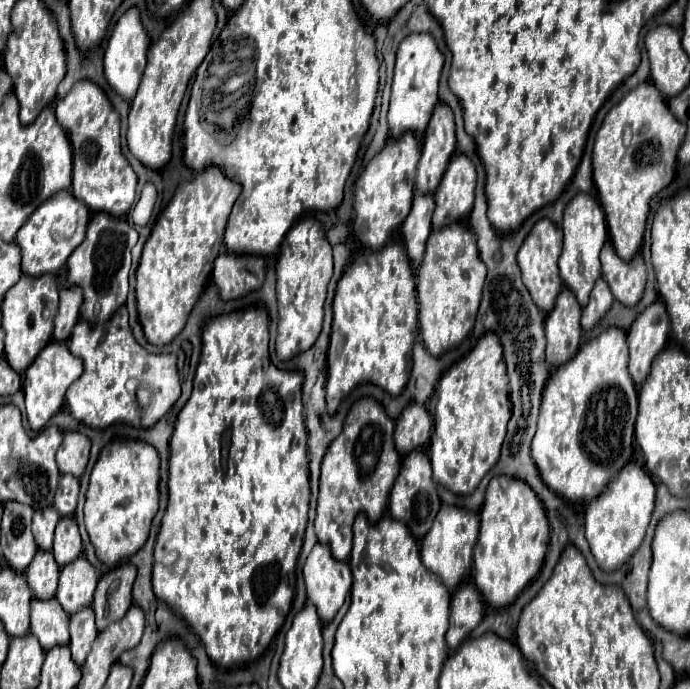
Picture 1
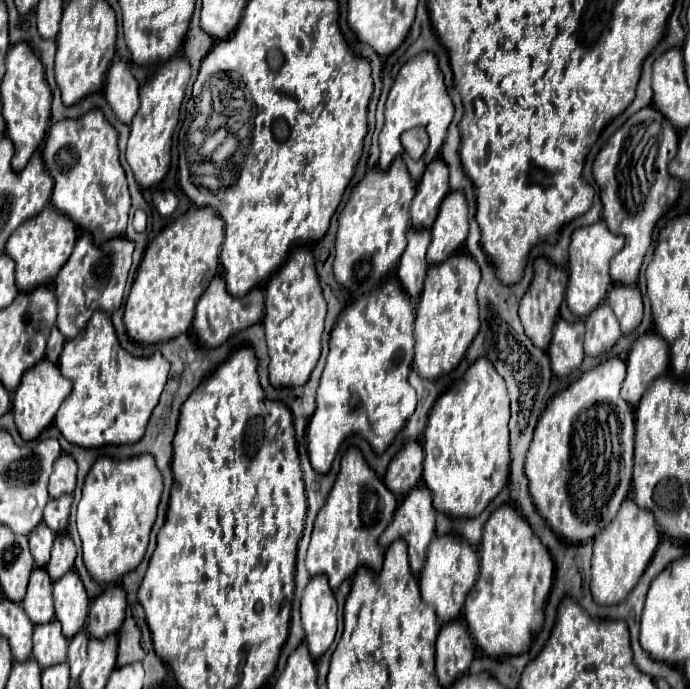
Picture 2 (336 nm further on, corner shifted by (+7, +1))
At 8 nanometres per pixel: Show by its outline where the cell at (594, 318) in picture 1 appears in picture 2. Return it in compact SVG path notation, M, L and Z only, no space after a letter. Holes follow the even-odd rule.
M600 304L594 314L586 318L586 338L584 338L584 352L586 356L600 356L608 352L618 340L622 332L616 322L614 312L608 304Z

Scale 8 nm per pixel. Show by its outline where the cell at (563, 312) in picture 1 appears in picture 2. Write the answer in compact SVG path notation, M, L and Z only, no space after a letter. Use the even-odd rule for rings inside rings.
M560 318L554 326L554 336L548 346L548 356L552 364L552 372L558 378L570 376L574 370L580 368L584 360L582 350L582 334L584 334L584 322L568 322Z

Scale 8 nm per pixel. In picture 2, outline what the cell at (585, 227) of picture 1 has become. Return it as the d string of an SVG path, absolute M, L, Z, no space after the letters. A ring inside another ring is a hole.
M602 220L592 226L574 230L570 242L570 280L566 288L566 302L574 316L588 316L606 300L606 292L612 284L612 278L608 274L608 264L610 258L618 250L622 250L622 246L624 246L622 234L612 234Z

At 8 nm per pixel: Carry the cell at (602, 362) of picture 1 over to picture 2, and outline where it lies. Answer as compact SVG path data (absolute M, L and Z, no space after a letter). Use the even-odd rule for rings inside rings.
M610 358L598 368L584 372L566 390L556 394L544 410L526 458L526 476L530 496L540 516L550 528L564 540L574 544L586 544L602 532L606 522L614 520L620 504L628 498L632 486L634 466L634 412L630 404L620 396L620 386L626 376L626 364L620 358Z

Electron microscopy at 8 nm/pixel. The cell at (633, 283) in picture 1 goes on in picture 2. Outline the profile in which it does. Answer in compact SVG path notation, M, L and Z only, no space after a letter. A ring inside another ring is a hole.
M612 286L610 294L606 296L606 304L610 304L614 310L624 334L630 334L640 326L644 306L636 286Z

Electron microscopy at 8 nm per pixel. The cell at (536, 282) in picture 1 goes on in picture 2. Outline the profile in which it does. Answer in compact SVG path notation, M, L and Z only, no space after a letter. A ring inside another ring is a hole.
M544 258L536 260L534 268L536 268L536 276L534 276L528 292L524 294L524 298L520 302L518 314L520 314L524 332L532 340L532 344L538 346L540 350L546 350L548 344L550 344L550 338L552 338L554 322L558 320L558 308L560 308L562 298L564 298L564 288L566 288L566 282L568 282L568 274L562 268L554 268Z

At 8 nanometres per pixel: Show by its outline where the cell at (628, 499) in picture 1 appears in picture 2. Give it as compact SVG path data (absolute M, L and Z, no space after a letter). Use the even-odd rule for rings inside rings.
M632 498L622 504L622 510L596 538L592 554L592 596L596 604L612 606L626 600L630 590L642 578L650 558L654 556L656 546L660 544L660 530L654 522L654 516L648 510L640 510Z

